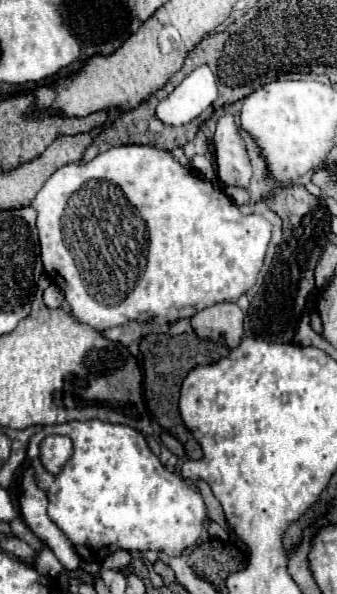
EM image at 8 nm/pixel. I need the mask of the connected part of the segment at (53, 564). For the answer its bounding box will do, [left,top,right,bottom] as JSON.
[34,547,64,578]

